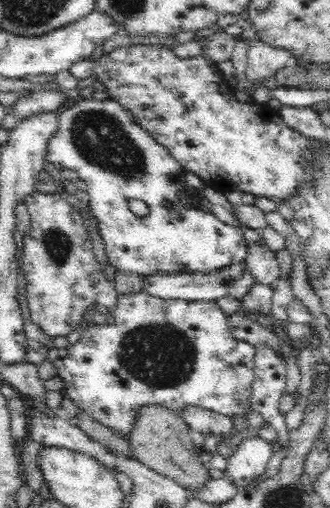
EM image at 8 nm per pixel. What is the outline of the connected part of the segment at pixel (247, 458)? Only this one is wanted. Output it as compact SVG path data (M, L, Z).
M262 438L243 439L233 448L234 454L227 460L226 477L237 489L250 486L264 474L275 450L276 445L269 444Z

